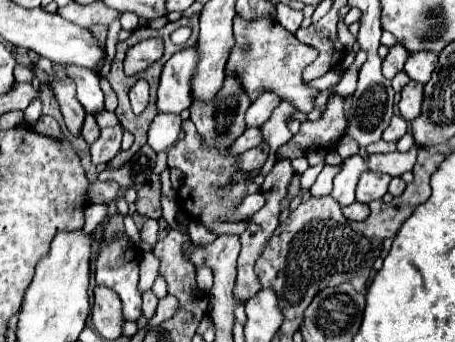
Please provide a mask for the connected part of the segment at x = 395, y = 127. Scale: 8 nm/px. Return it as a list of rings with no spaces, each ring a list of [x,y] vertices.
[[[395,115],[395,117],[391,119],[391,123],[389,123],[389,127],[385,129],[383,139],[397,143],[405,133],[407,133],[407,121],[405,121],[403,117],[397,117],[397,115]]]

